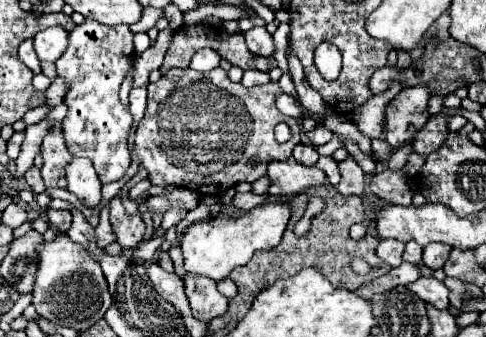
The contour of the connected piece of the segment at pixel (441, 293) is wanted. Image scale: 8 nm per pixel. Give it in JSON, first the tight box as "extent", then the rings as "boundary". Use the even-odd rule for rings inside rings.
{"extent":[407,277,449,309],"boundary":[[[421,277],[421,279],[413,281],[413,283],[409,283],[407,289],[413,291],[415,295],[419,295],[425,303],[435,305],[437,309],[447,309],[449,307],[449,299],[447,299],[449,291],[435,277]]]}

